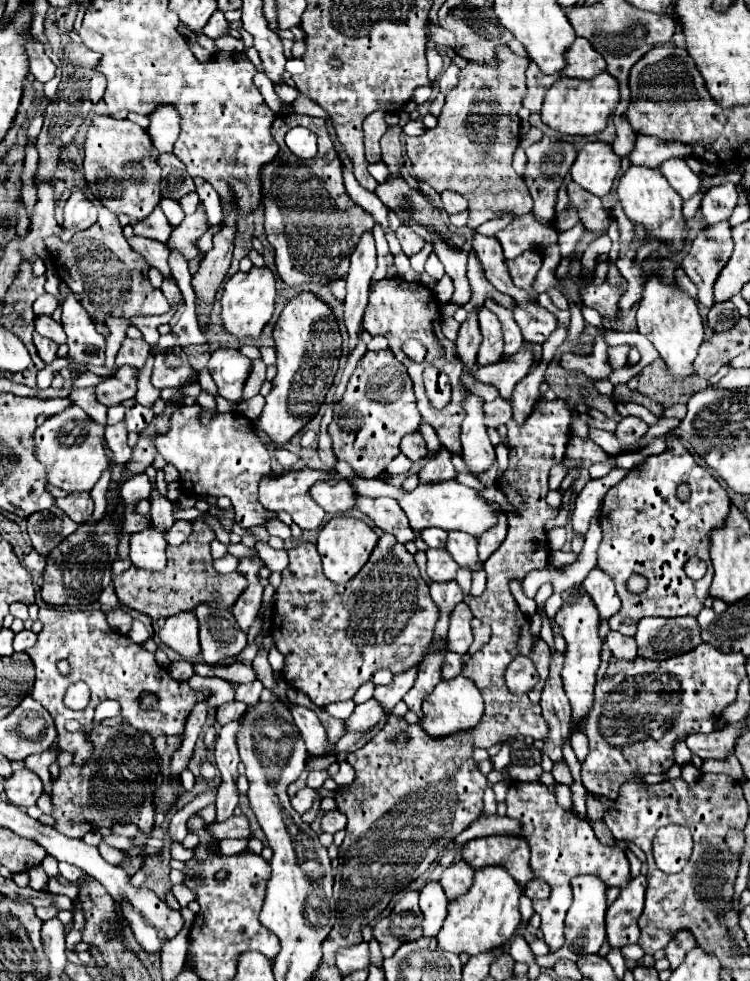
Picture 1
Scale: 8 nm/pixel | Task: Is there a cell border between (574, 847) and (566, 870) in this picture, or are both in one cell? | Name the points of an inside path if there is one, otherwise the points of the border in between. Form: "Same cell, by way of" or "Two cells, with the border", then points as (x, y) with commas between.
Same cell, by way of (566, 856)

